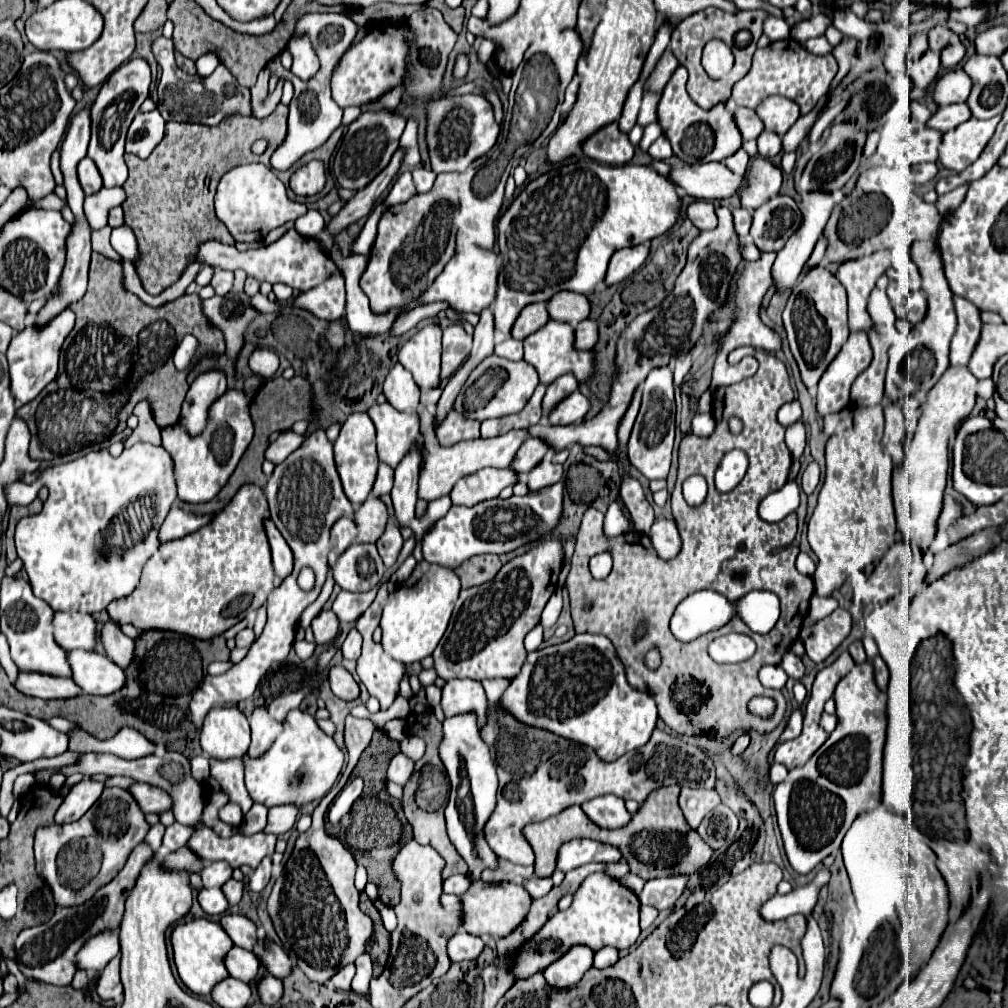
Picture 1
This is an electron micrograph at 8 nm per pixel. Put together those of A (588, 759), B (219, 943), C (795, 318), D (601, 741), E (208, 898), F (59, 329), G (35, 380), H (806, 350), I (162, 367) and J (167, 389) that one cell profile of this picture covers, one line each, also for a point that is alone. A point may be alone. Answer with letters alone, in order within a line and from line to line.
A
B
C H
D
E
F G
I J

